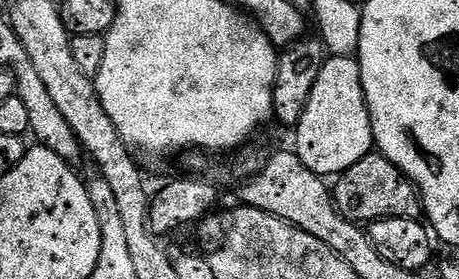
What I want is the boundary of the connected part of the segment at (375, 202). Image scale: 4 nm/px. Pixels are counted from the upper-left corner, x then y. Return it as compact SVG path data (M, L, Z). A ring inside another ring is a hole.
M366 154L364 160L356 160L352 168L337 175L335 182L338 182L332 186L335 207L349 222L369 224L385 218L423 217L422 199L418 189L383 154Z

